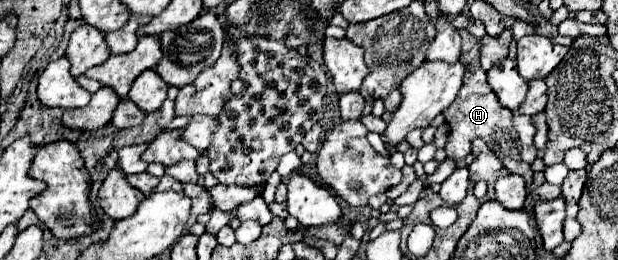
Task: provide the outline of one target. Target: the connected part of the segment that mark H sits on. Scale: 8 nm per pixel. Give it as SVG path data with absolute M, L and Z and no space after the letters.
M460 30L462 36L462 62L466 66L466 74L464 74L464 84L462 90L458 94L458 98L444 110L444 118L446 124L450 128L448 134L448 144L446 144L446 156L456 160L458 166L466 166L464 158L468 156L470 144L474 138L482 138L488 148L502 160L504 168L510 170L512 174L520 174L526 184L532 184L532 168L520 158L520 142L518 142L518 132L512 126L512 116L514 112L504 108L500 104L500 100L496 98L496 94L490 90L488 82L486 82L486 72L478 66L478 38L474 38L472 34L468 34L468 30Z

